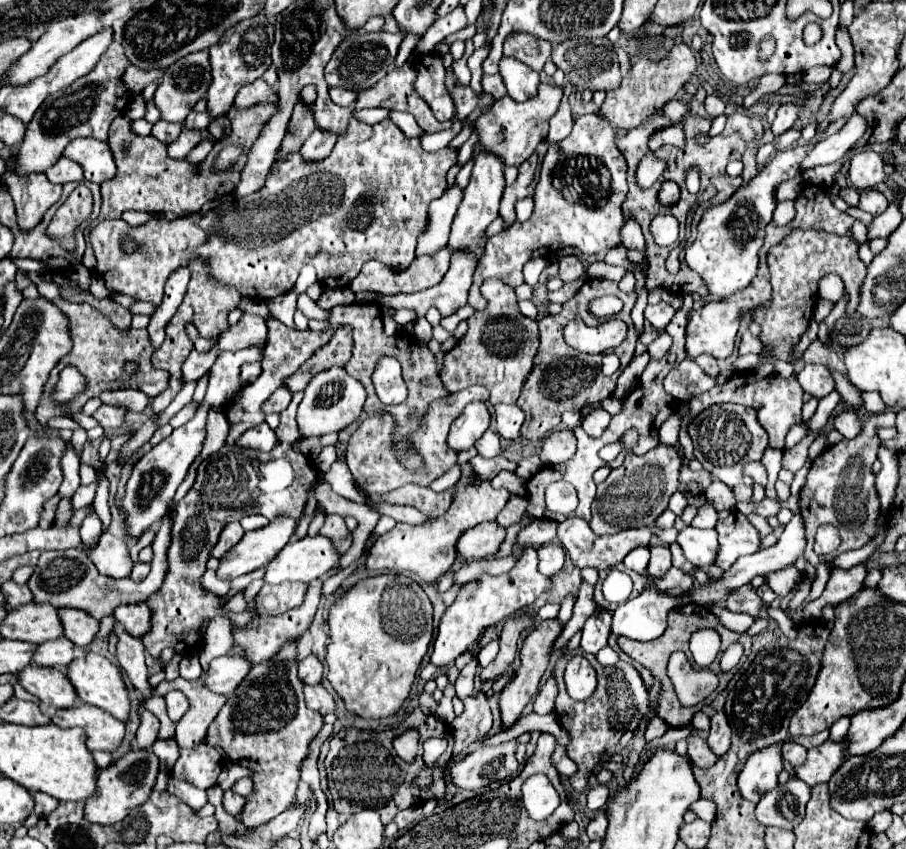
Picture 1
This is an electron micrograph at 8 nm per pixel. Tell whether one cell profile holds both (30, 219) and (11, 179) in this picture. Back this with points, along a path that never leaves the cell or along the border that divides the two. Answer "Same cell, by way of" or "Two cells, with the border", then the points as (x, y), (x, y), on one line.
Same cell, by way of (22, 215)

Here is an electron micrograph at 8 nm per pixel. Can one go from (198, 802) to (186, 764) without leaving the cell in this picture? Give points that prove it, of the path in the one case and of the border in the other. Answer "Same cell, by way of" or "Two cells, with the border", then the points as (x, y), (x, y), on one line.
Two cells, with the border (170, 776), (174, 777), (175, 779), (180, 779), (189, 782), (191, 785), (196, 786), (196, 788), (201, 788), (202, 790), (206, 791)

